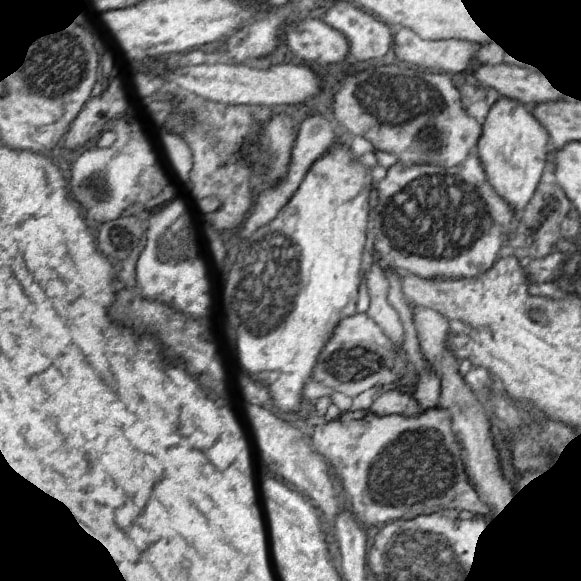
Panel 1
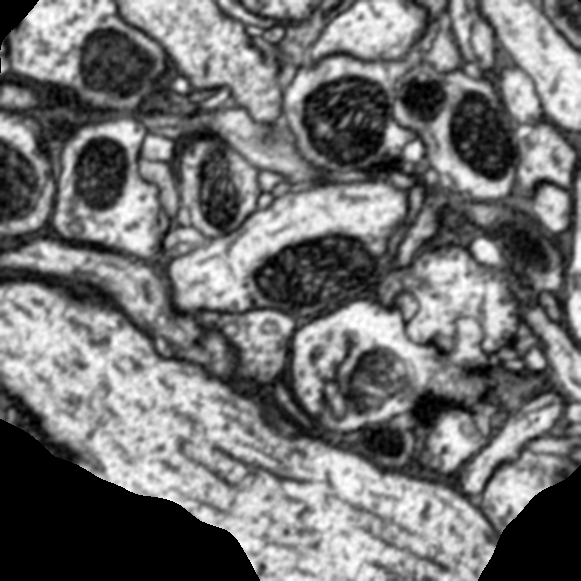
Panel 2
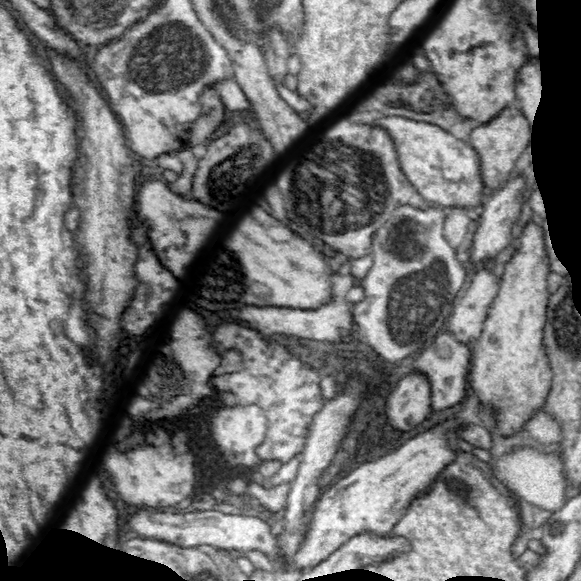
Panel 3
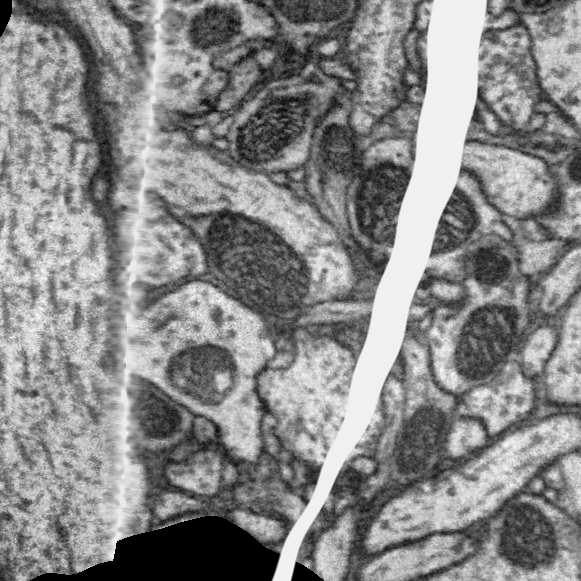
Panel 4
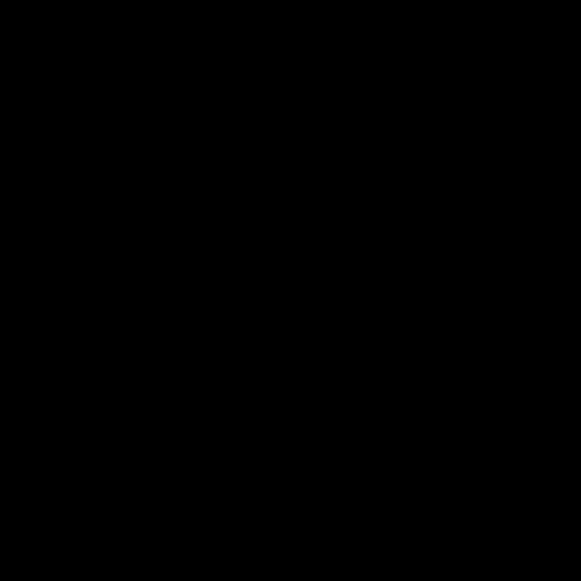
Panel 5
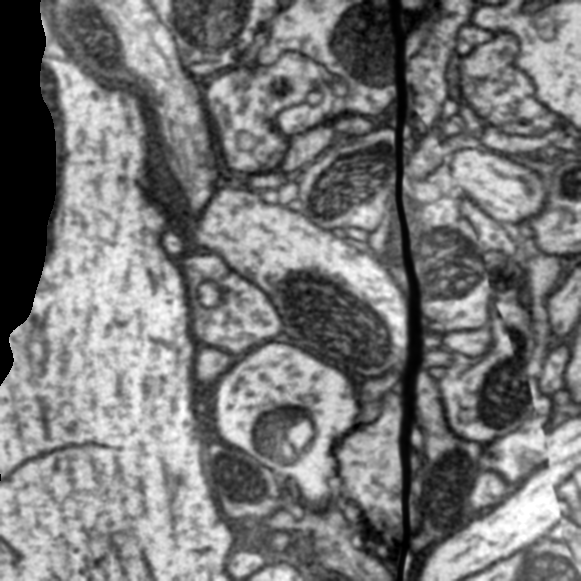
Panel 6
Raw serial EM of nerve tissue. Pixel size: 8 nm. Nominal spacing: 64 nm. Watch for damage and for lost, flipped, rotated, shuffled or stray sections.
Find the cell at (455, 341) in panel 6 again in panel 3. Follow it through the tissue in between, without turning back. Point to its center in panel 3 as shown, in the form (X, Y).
(361, 267)

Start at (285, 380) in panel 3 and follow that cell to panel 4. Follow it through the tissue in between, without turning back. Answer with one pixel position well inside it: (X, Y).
(318, 410)

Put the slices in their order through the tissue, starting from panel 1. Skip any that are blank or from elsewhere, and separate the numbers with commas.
1, 3, 2, 4, 6

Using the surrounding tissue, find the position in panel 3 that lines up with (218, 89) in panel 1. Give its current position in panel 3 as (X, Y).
(322, 433)

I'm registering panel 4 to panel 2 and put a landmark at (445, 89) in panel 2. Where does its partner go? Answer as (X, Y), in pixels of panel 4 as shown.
(510, 277)

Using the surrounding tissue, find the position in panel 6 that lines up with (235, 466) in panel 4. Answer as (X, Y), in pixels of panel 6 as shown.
(310, 525)

